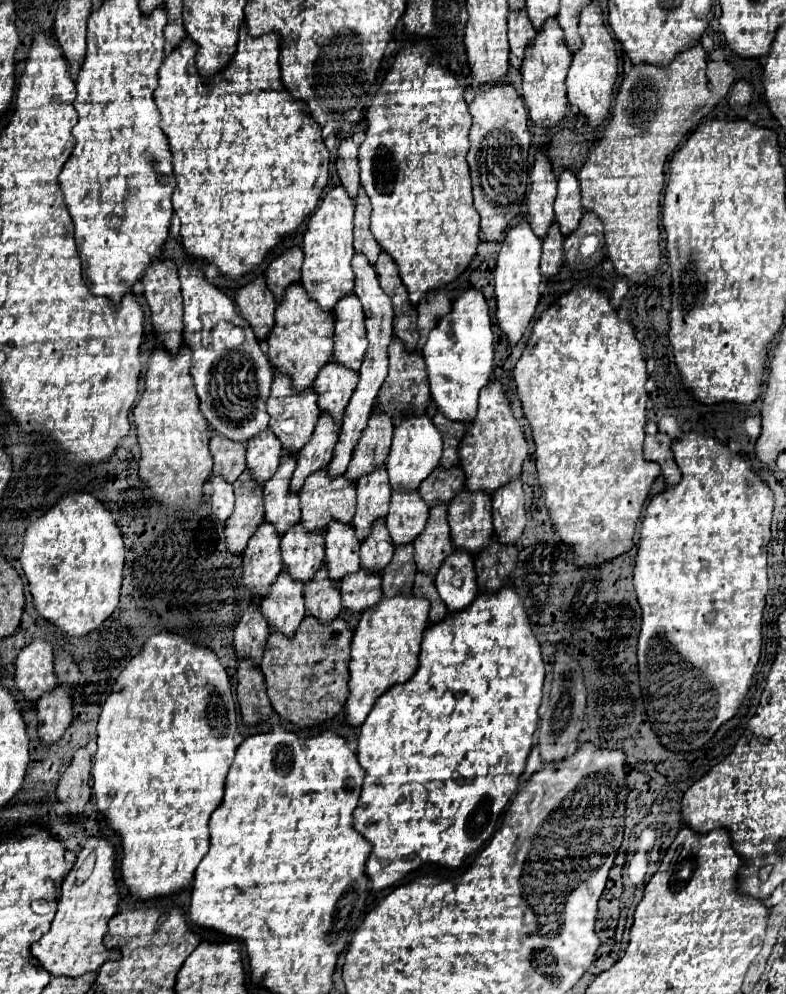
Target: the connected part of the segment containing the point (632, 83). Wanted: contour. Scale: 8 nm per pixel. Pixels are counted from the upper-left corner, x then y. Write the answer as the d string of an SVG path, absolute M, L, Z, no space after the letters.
M701 44L677 54L669 68L633 66L631 72L623 78L621 88L615 96L615 106L609 126L605 126L605 136L595 142L585 166L579 172L581 206L585 212L593 212L601 218L605 226L607 256L613 262L617 274L625 276L631 284L643 284L645 280L651 280L657 274L657 266L661 260L659 210L661 192L665 186L665 162L683 142L685 134L693 132L697 124L723 99L709 90L705 68L707 54Z

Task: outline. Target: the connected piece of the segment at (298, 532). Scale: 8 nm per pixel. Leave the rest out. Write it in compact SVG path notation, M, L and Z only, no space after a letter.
M301 524L293 526L281 538L281 562L283 570L299 582L313 580L315 572L323 566L323 538L325 534L319 532L317 536L309 536Z

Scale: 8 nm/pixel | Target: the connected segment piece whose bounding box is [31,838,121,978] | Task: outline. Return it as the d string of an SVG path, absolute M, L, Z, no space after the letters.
M89 838L83 848L83 854L87 856L89 852L95 852L97 856L97 862L89 880L77 886L73 876L75 872L71 872L65 878L61 886L57 914L51 922L51 930L31 946L31 954L39 960L39 964L51 976L79 978L87 972L99 972L101 964L105 964L107 960L121 958L119 950L107 950L103 946L103 938L107 934L107 922L115 916L117 902L119 902L119 892L115 882L115 850L103 838Z

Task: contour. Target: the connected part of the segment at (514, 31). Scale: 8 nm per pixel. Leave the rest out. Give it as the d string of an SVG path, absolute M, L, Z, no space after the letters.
M525 10L521 12L509 12L509 44L511 44L511 54L519 60L525 58L525 50L527 46L531 46L531 42L535 40L537 32L535 28L529 24L529 16Z

